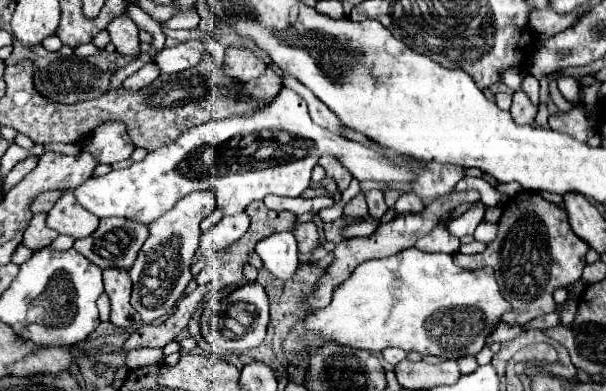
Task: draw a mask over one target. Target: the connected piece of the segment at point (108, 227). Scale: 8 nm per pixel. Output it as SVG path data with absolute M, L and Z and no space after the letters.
M103 218L99 222L99 228L81 240L75 240L73 248L83 254L85 258L89 258L93 264L97 264L101 270L105 268L123 268L129 270L131 264L135 262L135 256L139 254L143 242L149 236L149 226L147 224L139 224L135 220L123 220L123 218Z

